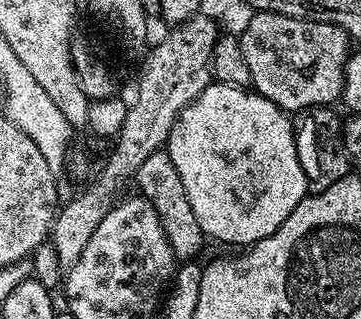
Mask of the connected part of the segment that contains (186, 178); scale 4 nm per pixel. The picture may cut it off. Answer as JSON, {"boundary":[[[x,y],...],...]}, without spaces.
{"boundary":[[[214,81],[175,120],[169,133],[167,152],[179,180],[183,180],[183,192],[191,203],[191,212],[199,220],[199,228],[206,239],[226,242],[233,248],[248,248],[259,240],[274,234],[295,212],[297,205],[307,197],[310,189],[297,155],[297,135],[290,115],[279,109],[271,100],[240,86],[225,86]]]}

